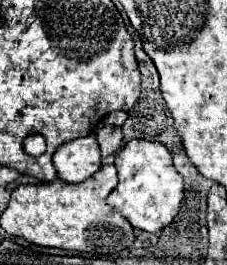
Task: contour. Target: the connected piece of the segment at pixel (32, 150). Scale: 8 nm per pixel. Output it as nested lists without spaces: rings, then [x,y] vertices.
[[[32,133],[24,139],[23,146],[26,153],[33,157],[40,156],[46,151],[46,141],[44,137],[37,133]]]

